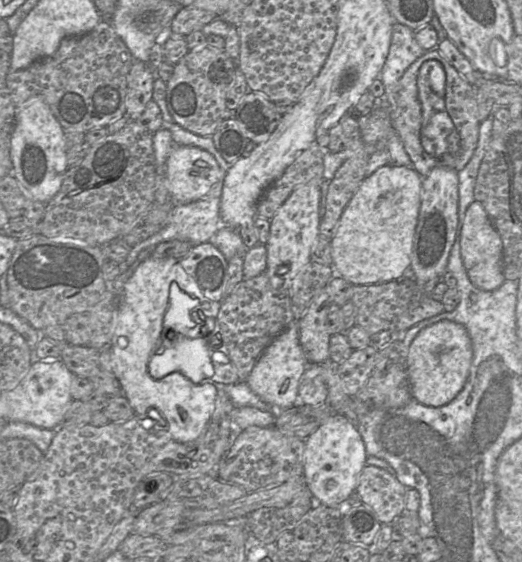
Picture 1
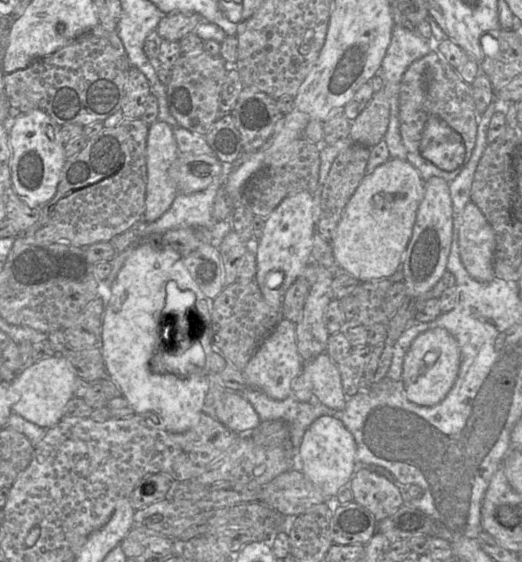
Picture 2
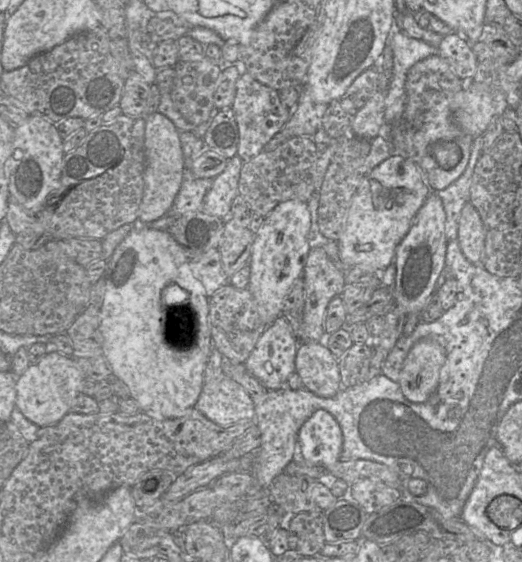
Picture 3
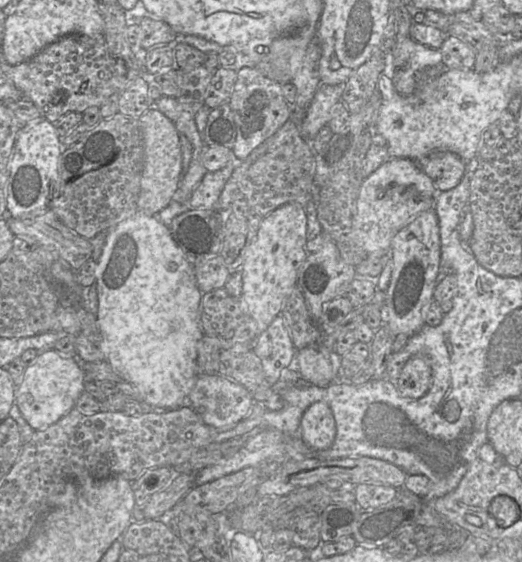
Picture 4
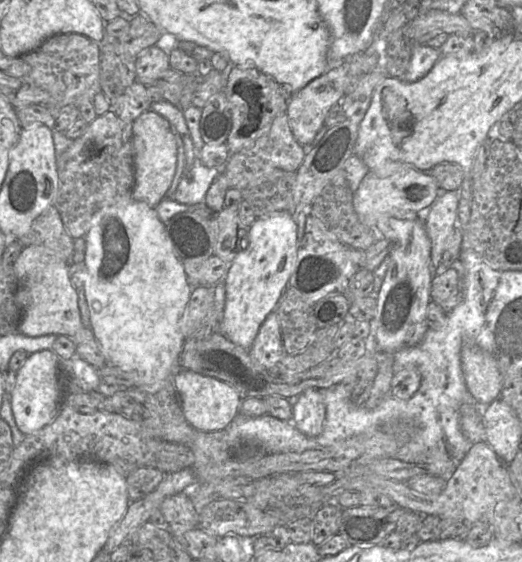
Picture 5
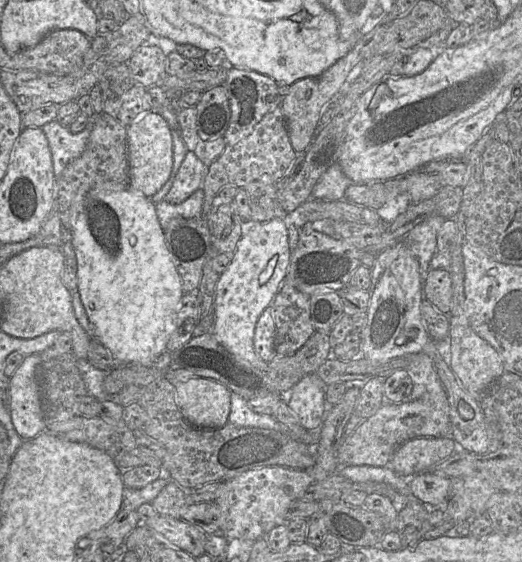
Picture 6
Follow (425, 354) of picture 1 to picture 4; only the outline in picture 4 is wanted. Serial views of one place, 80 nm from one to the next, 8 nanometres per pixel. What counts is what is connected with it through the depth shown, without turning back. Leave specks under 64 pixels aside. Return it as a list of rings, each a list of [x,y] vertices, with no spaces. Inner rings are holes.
[[[412,357],[402,369],[397,388],[400,394],[411,399],[423,397],[432,384],[432,369],[420,357]]]

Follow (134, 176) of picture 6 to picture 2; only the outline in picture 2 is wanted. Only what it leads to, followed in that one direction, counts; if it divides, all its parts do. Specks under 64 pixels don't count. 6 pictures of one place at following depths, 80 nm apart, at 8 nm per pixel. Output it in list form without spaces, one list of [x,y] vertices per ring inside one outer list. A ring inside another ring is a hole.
[[[161,120],[149,126],[146,146],[147,185],[143,221],[154,222],[172,205],[178,189],[169,169],[179,154],[172,127]]]

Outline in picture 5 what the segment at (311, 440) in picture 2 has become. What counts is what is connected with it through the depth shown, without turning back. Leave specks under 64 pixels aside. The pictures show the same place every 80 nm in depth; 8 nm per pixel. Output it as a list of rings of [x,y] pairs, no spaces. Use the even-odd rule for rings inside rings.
[[[306,389],[292,404],[292,423],[309,437],[318,437],[324,429],[326,404],[319,389]]]

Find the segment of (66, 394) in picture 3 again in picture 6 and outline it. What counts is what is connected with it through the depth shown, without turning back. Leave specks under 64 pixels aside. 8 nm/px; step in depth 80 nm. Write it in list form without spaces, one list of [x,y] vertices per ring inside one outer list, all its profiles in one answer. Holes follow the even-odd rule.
[[[39,354],[26,355],[9,380],[11,419],[24,440],[35,438],[46,429],[39,366]]]

